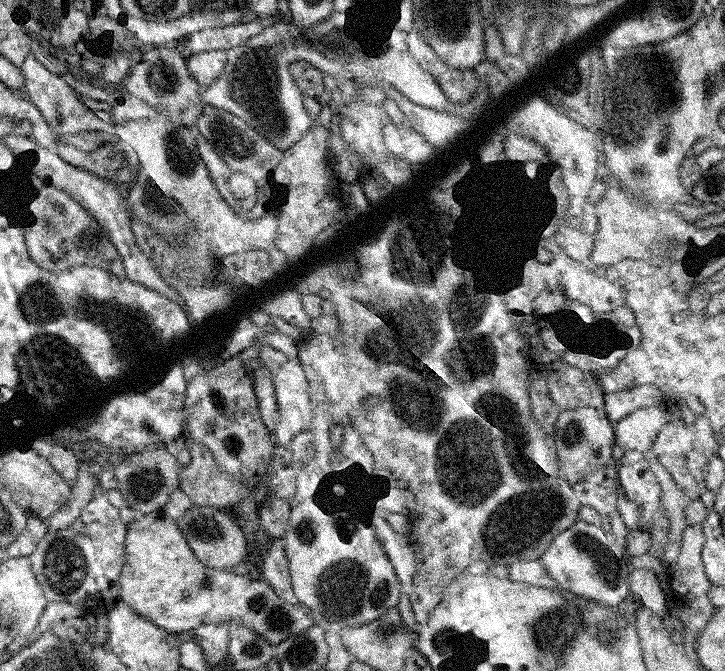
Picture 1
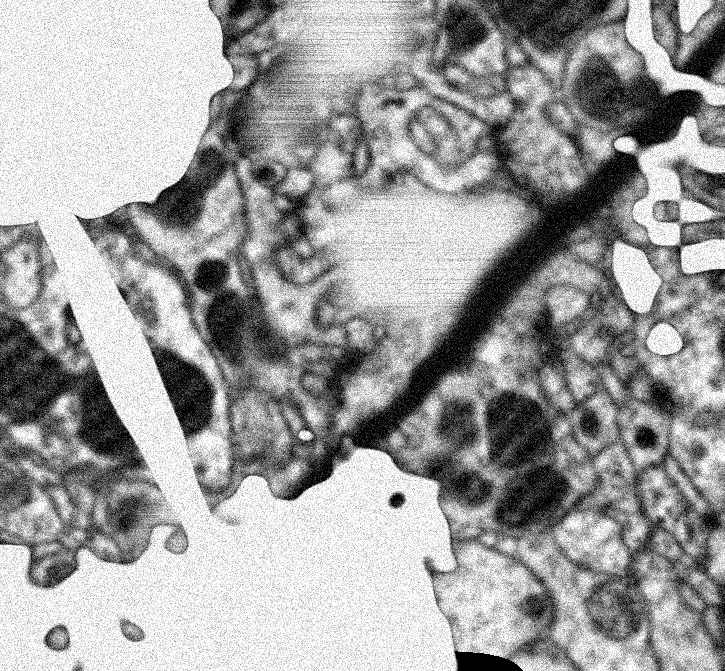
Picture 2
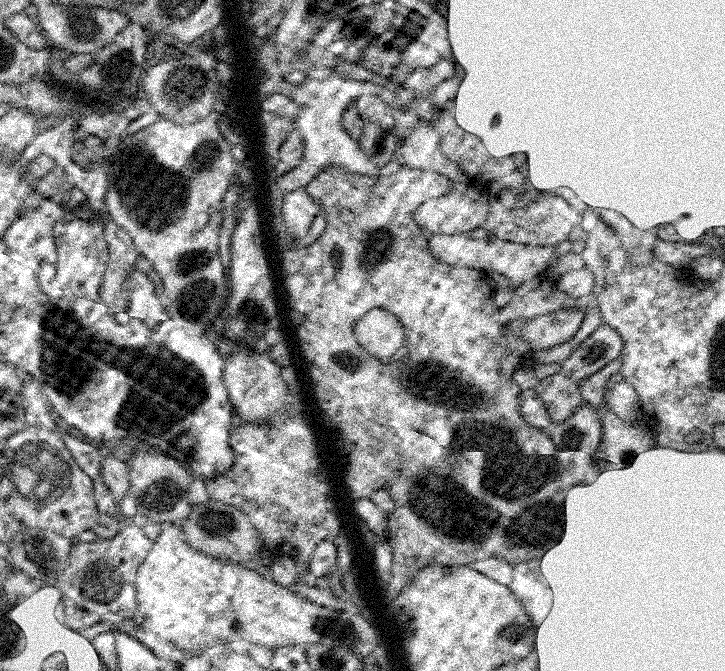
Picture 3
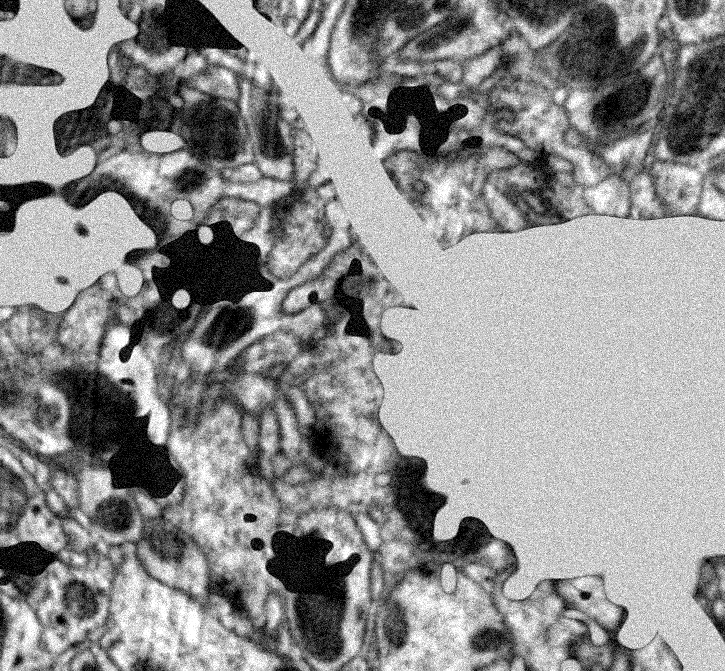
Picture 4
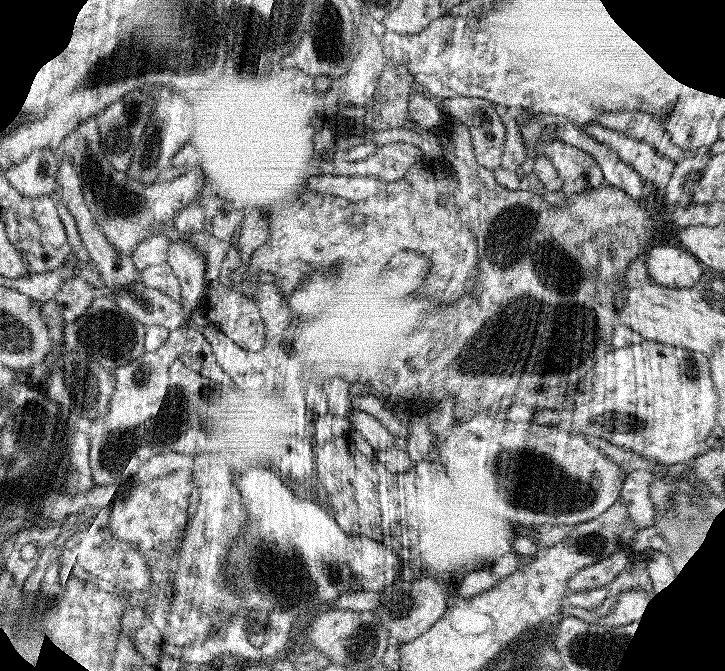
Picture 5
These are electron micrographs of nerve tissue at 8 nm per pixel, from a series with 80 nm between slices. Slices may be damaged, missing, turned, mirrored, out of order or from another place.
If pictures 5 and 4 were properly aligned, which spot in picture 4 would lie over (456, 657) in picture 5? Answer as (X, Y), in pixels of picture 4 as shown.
(152, 626)

